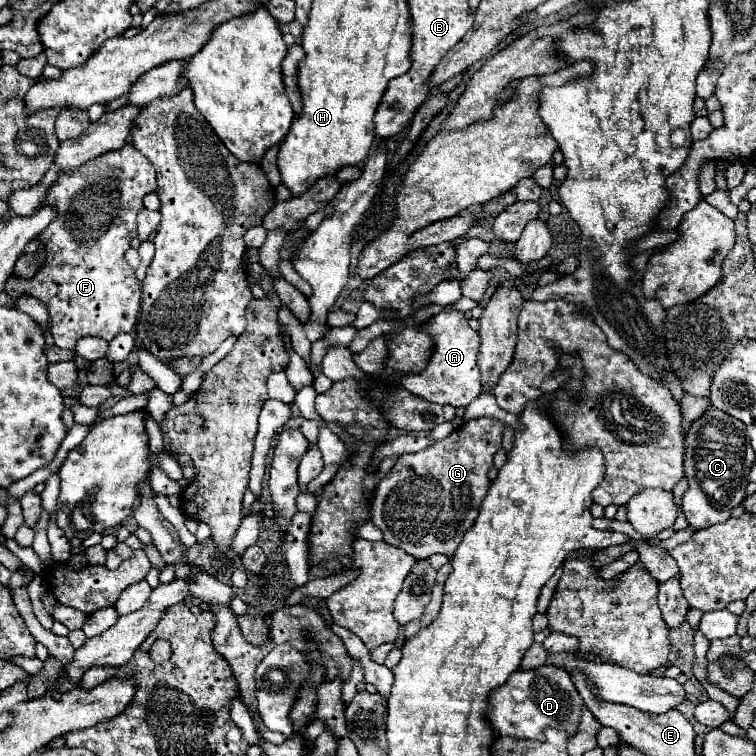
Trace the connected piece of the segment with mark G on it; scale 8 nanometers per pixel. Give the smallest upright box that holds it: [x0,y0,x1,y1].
[370,417,504,559]

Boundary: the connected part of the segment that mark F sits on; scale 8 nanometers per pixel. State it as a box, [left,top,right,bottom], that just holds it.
[4,145,156,349]

